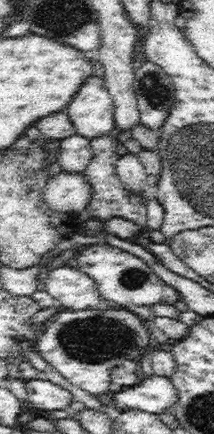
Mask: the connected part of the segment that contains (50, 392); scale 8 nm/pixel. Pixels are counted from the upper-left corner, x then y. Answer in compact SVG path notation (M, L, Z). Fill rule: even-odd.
M41 376L30 382L26 382L27 404L37 409L54 411L54 409L68 409L68 405L74 401L68 390L54 385L52 381Z

